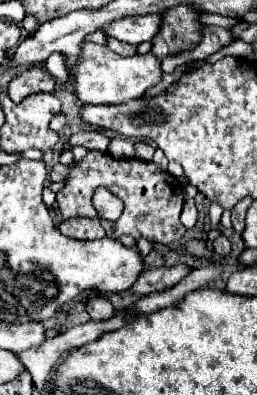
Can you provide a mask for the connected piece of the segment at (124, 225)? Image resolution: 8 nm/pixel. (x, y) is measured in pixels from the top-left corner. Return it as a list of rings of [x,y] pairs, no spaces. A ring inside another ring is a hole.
[[[91,150],[77,166],[73,166],[67,172],[63,190],[59,190],[55,194],[55,202],[57,202],[57,208],[63,216],[63,220],[97,218],[97,210],[93,208],[91,196],[93,196],[95,188],[99,188],[99,186],[105,186],[125,204],[125,210],[119,220],[115,220],[115,222],[101,220],[101,226],[105,228],[107,238],[117,240],[119,236],[129,234],[135,240],[143,236],[155,244],[171,246],[185,234],[185,226],[179,222],[179,214],[181,214],[181,208],[185,202],[181,182],[175,176],[171,176],[167,170],[161,170],[155,162],[145,162],[145,160],[137,160],[137,158],[117,160],[111,154],[101,152],[101,150]]]

